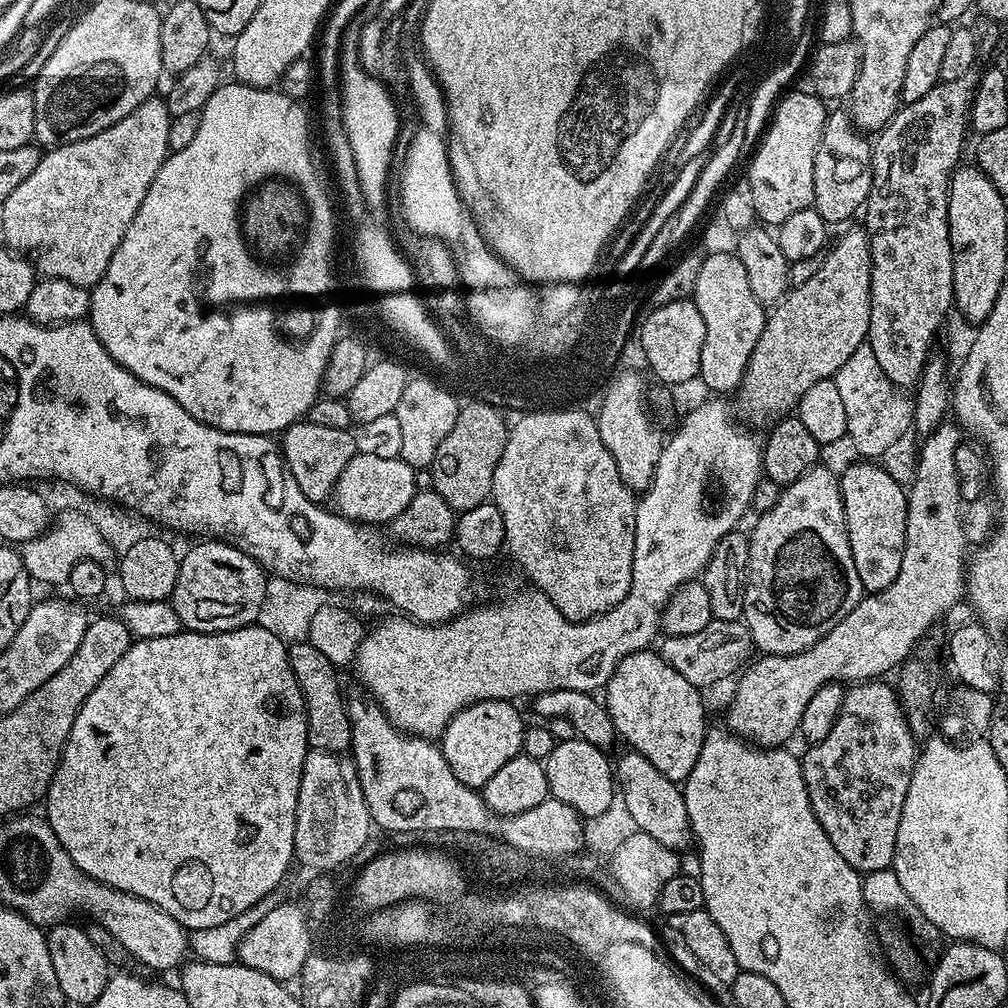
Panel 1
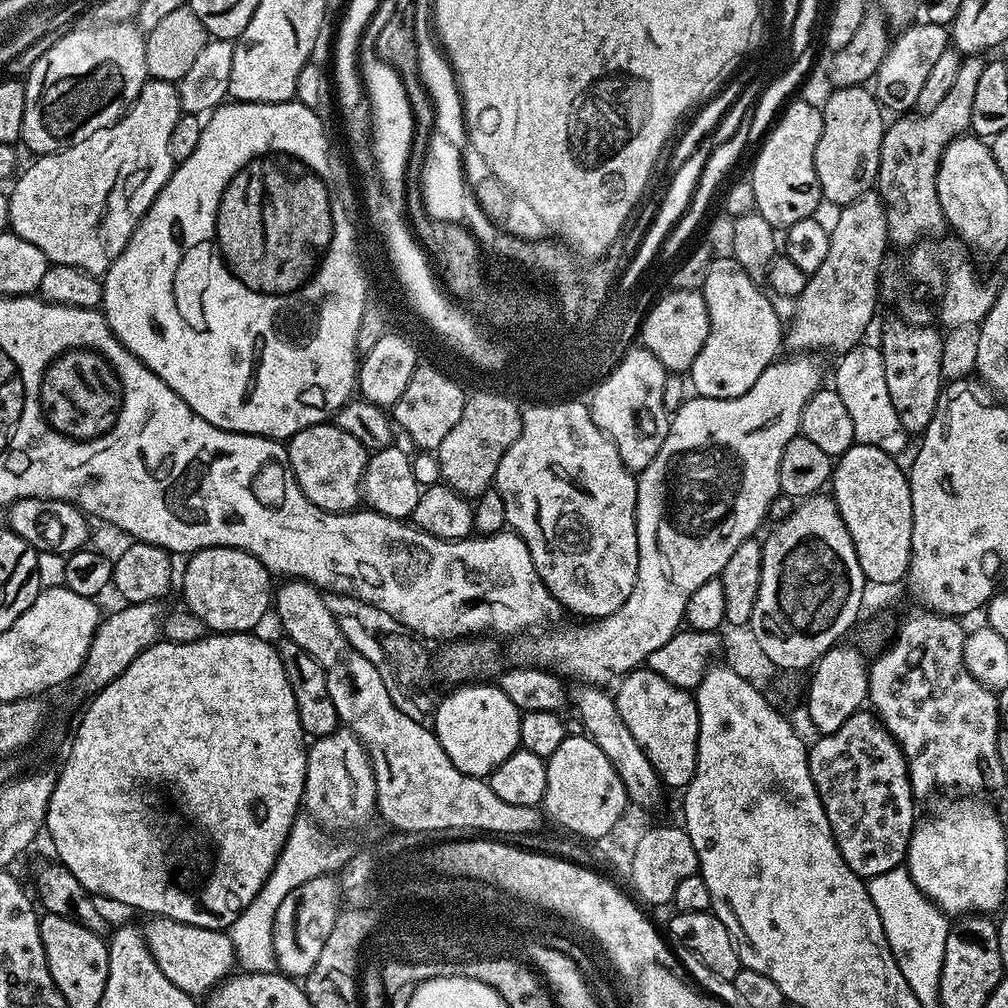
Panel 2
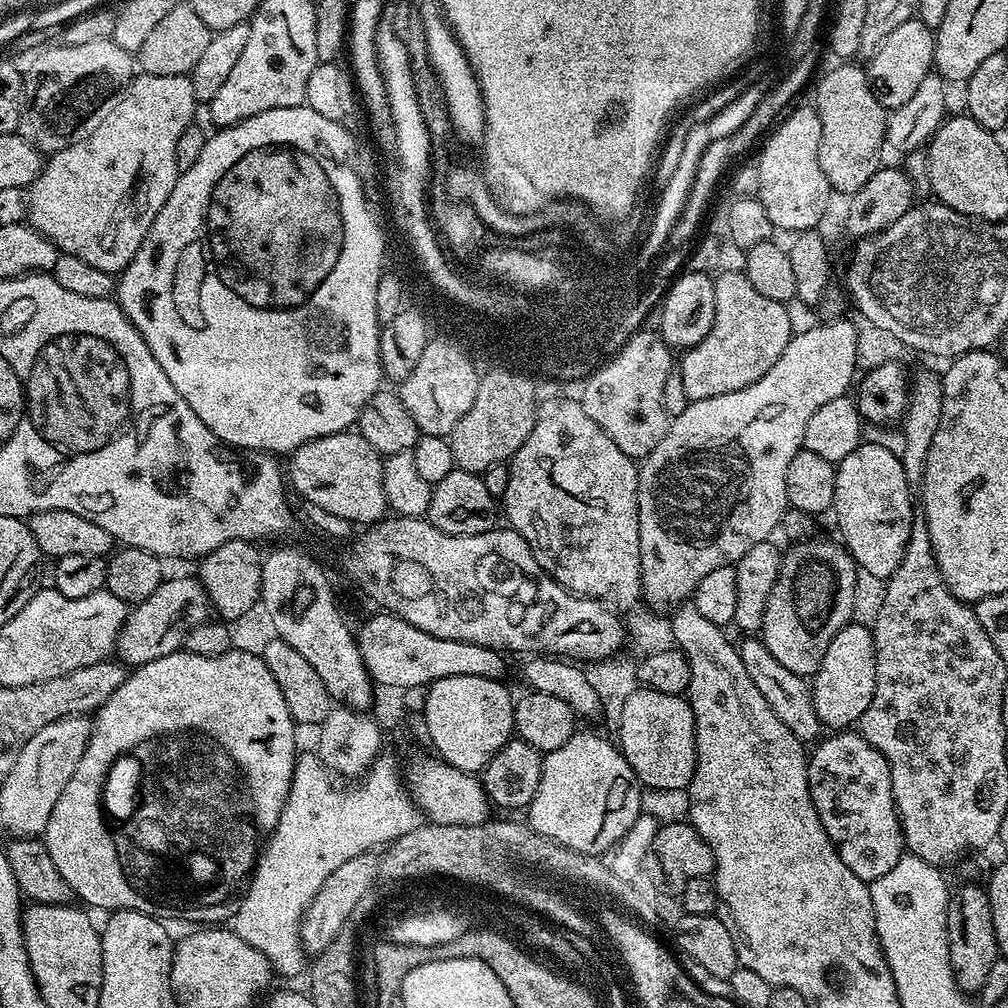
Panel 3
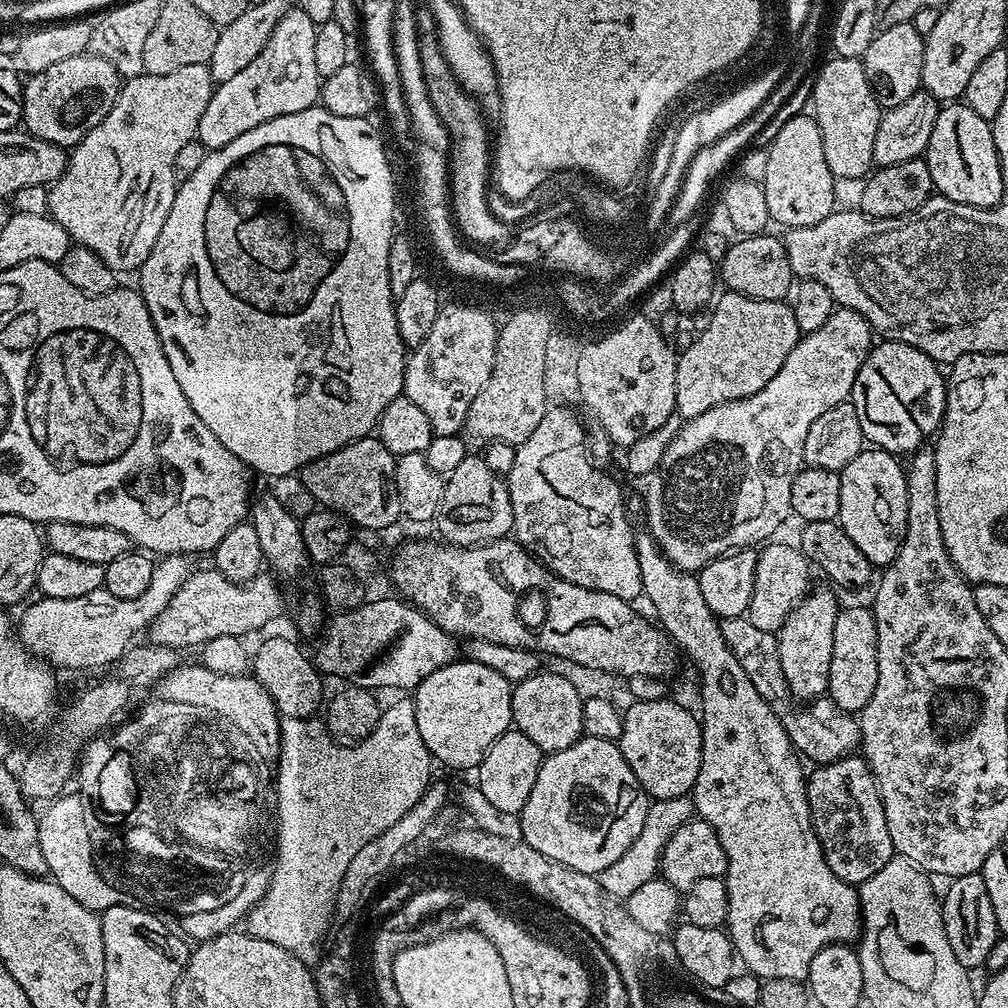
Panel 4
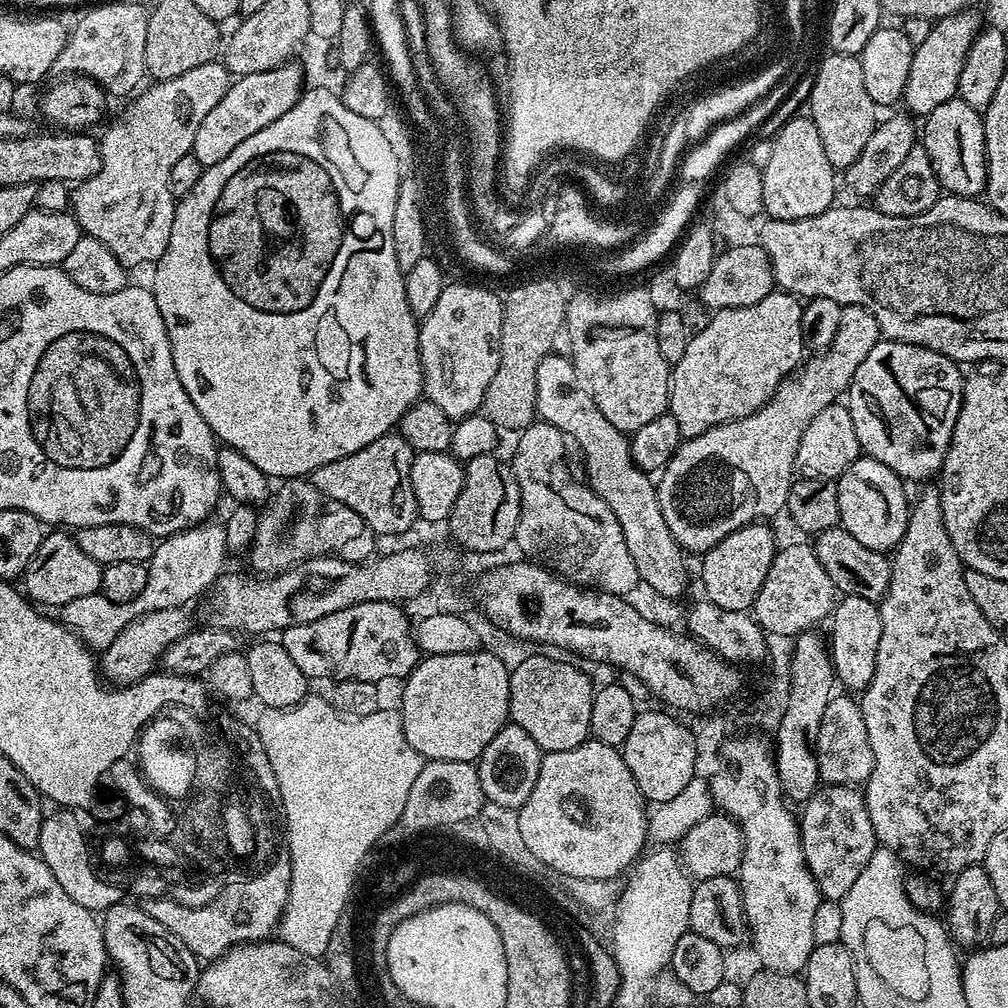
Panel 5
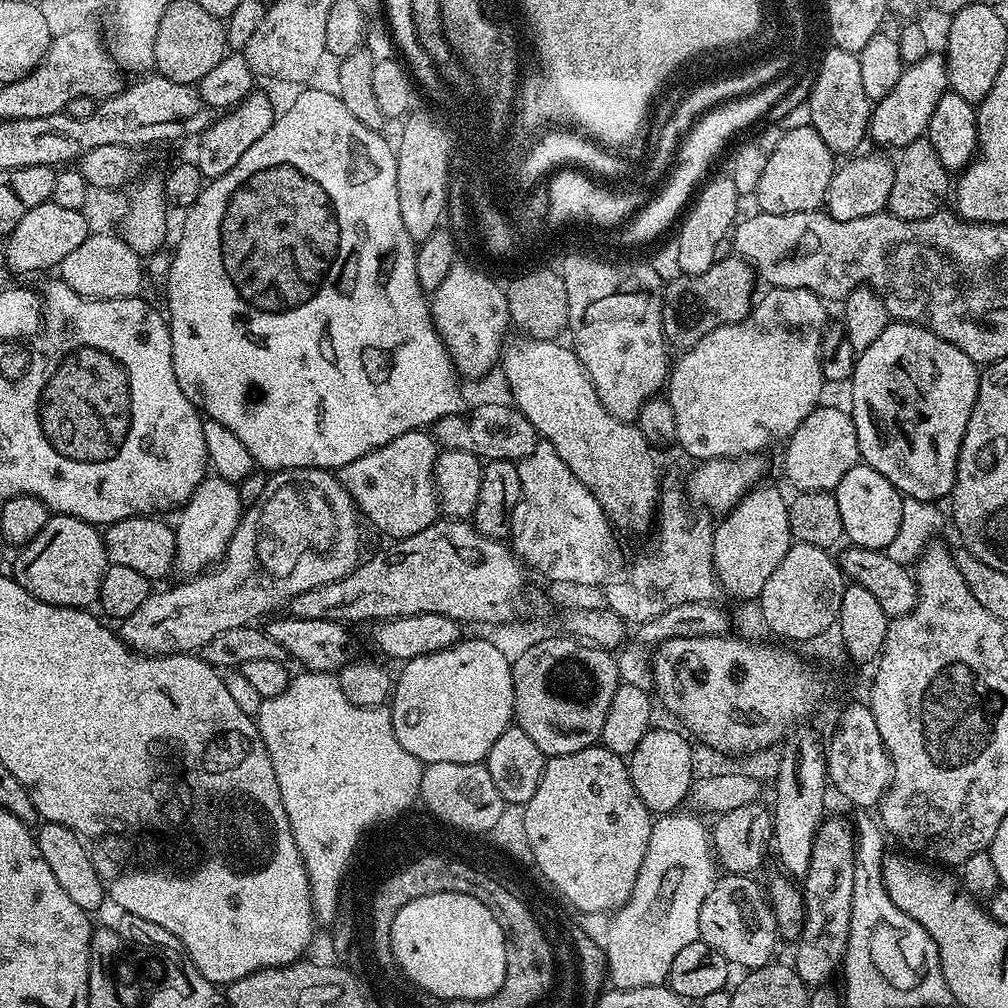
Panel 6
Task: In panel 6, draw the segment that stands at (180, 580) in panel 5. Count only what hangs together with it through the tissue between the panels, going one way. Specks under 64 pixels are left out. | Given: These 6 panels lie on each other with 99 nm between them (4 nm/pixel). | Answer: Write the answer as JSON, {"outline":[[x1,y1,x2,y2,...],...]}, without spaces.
{"outline":[[205,475,204,481,194,490,194,494,188,499,187,504,179,509,180,521,175,521,176,529,176,563,175,571,181,572,181,577,191,578,199,576,201,572,213,567,223,557,225,550,228,549,230,538,234,530,240,524,240,517,245,511,245,504,240,501,240,490,237,485,229,480,224,480,218,475]]}

